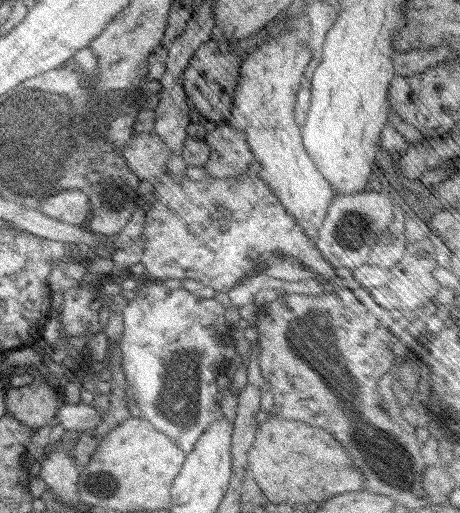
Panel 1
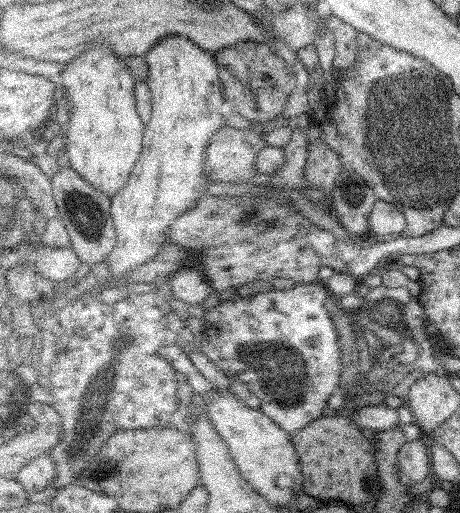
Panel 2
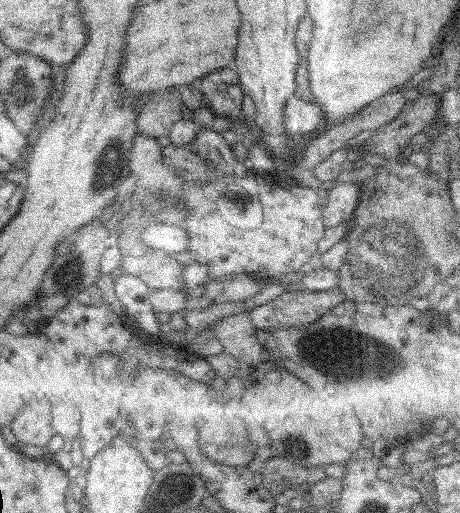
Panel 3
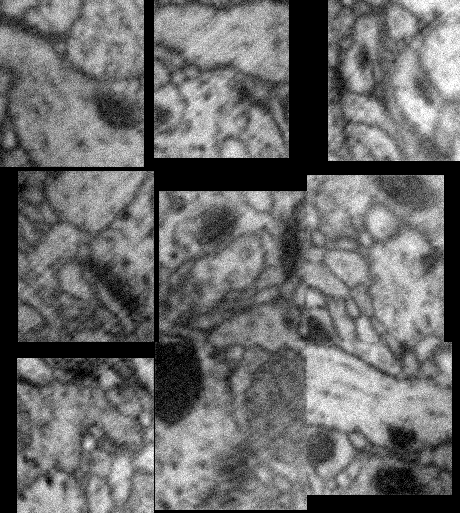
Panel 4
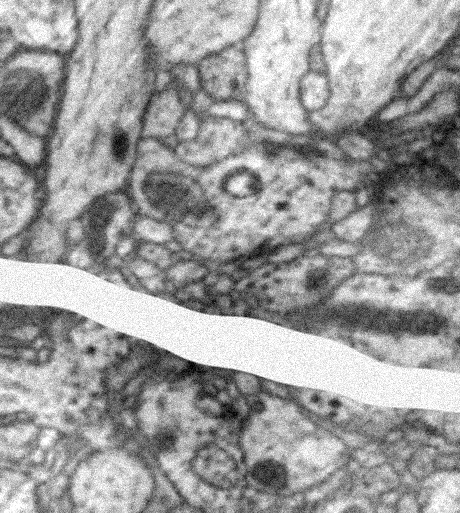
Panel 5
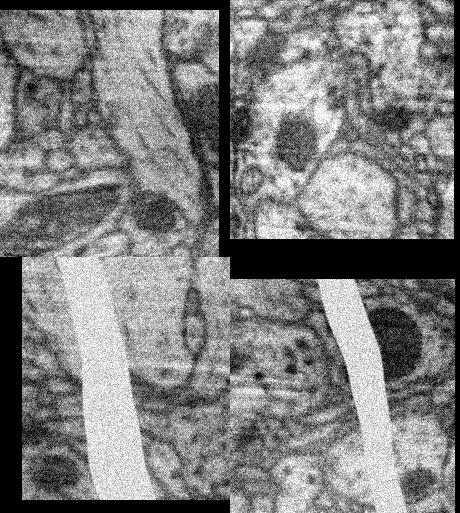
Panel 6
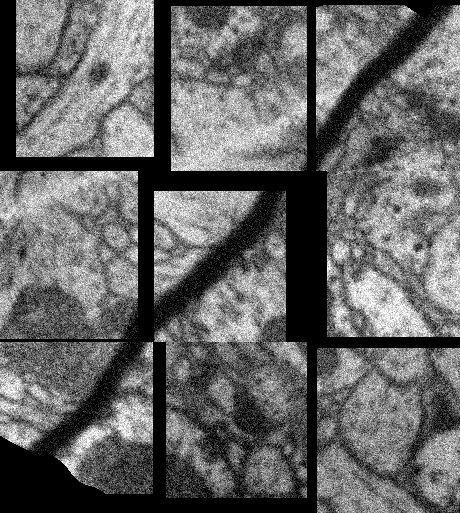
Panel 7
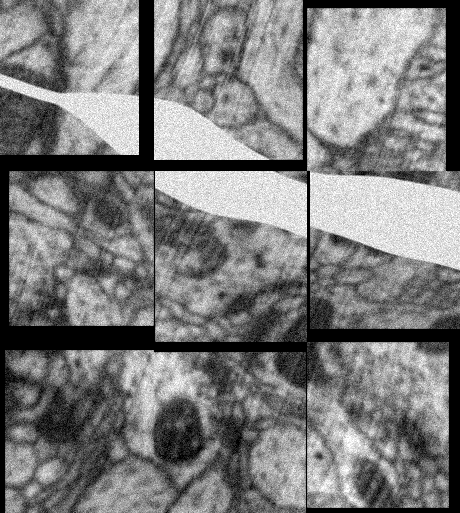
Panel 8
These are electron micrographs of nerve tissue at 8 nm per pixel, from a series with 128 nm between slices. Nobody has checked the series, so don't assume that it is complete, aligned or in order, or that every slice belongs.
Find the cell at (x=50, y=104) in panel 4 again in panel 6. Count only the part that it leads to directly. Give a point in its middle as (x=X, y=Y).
(x=42, y=28)

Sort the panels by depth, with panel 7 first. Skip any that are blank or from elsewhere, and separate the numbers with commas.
7, 2, 1, 8, 6, 5, 3, 4

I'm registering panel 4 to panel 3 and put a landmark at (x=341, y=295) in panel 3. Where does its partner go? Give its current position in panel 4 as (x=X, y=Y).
(x=235, y=364)

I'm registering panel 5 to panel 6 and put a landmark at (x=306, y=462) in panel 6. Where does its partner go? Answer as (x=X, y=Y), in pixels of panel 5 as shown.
(x=369, y=457)

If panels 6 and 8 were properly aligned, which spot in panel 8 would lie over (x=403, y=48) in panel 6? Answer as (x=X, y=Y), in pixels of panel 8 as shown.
(x=76, y=358)

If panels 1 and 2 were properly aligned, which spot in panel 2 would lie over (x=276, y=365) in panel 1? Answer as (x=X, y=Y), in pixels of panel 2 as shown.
(x=160, y=366)

